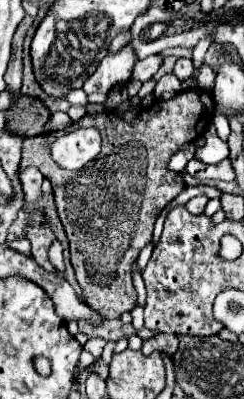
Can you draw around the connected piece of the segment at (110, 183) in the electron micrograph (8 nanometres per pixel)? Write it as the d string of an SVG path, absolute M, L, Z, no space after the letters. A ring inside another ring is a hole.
M190 89L168 101L160 99L150 107L140 109L132 123L122 119L118 111L110 109L106 109L106 113L98 113L96 117L86 115L78 123L100 129L102 151L94 161L78 171L66 171L50 157L50 145L58 139L58 131L28 137L24 141L20 169L38 167L52 183L58 217L70 241L72 267L84 291L82 299L90 309L102 313L102 317L116 319L136 301L130 277L132 259L138 257L140 249L150 243L160 211L184 189L182 175L168 169L170 157L182 143L196 141L204 133L212 113L212 95ZM110 213L114 215L114 237L102 237L110 233L110 227L106 227ZM102 247L106 247L106 267L102 267Z

